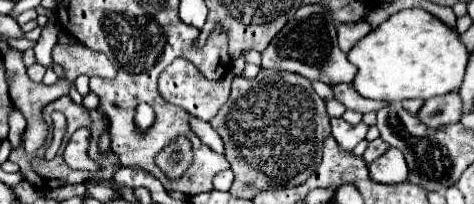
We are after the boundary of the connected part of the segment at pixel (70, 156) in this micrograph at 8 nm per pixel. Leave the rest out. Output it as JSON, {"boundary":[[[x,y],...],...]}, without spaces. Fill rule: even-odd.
{"boundary":[[[83,127],[75,131],[71,141],[67,143],[63,159],[71,169],[87,169],[87,171],[97,171],[99,169],[99,165],[91,163],[91,159],[87,157],[90,136],[90,129]]]}

